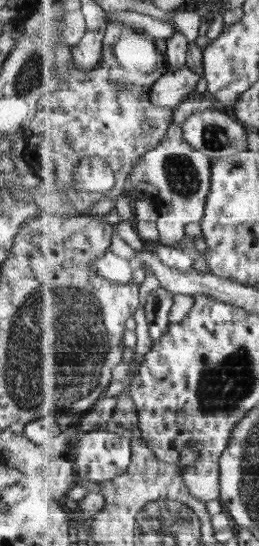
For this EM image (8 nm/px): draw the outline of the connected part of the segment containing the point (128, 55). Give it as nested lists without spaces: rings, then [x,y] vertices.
[[[111,21],[108,23],[104,31],[104,46],[102,47],[102,60],[98,62],[97,67],[92,69],[90,72],[85,72],[85,79],[81,81],[81,85],[85,83],[87,87],[79,87],[75,89],[77,91],[77,99],[75,99],[75,107],[73,109],[39,109],[37,113],[34,113],[32,118],[25,124],[22,133],[17,138],[17,148],[16,148],[16,157],[20,166],[28,173],[29,181],[31,182],[40,182],[41,185],[45,187],[57,186],[59,188],[66,188],[68,190],[67,196],[69,197],[70,203],[75,207],[75,210],[78,215],[85,216],[86,212],[93,207],[93,203],[97,203],[97,200],[100,200],[99,193],[85,192],[75,187],[72,187],[72,184],[76,181],[77,171],[79,171],[79,163],[88,156],[99,156],[101,159],[105,159],[107,163],[113,168],[113,171],[116,175],[116,185],[112,187],[111,190],[105,192],[103,195],[109,197],[110,199],[115,199],[117,195],[122,195],[128,193],[128,180],[131,177],[131,173],[135,171],[137,163],[141,161],[141,157],[145,156],[145,153],[149,153],[155,145],[159,145],[167,135],[167,129],[171,127],[173,117],[175,117],[174,108],[164,108],[163,106],[158,106],[151,102],[151,87],[155,85],[155,82],[163,75],[166,74],[169,69],[167,65],[166,55],[161,53],[161,49],[155,47],[154,39],[147,37],[145,34],[140,34],[137,29],[129,27],[129,25],[123,25],[123,23],[115,23]]]

